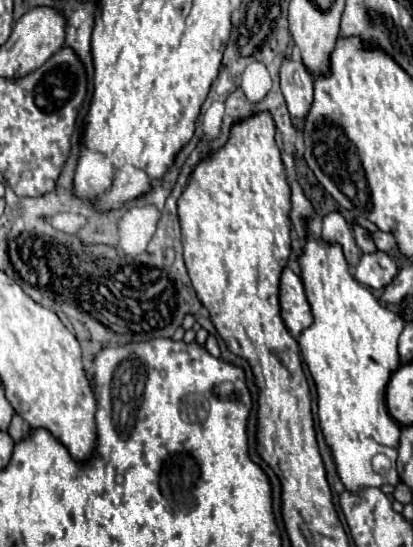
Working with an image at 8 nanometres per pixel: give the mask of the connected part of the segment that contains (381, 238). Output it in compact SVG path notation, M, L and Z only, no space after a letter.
M376 231L376 233L372 235L372 239L374 239L374 243L376 243L376 247L378 247L380 251L390 251L392 247L396 247L396 239L394 239L392 233Z

